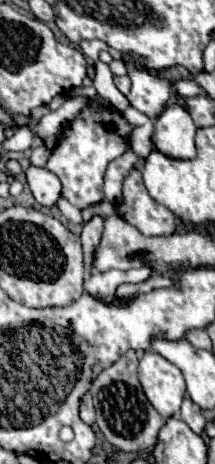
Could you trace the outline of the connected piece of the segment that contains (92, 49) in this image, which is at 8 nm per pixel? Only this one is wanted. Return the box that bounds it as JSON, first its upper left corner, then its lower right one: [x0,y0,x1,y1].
[81,40,107,62]

